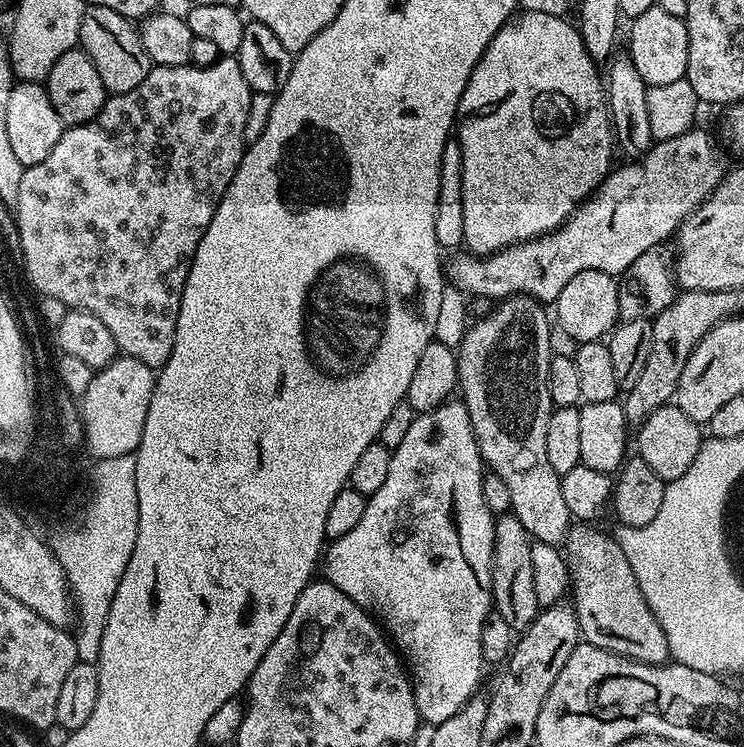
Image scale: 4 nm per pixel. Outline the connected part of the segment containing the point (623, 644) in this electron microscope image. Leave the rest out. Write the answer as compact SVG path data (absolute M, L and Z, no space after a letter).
M588 524L573 525L565 537L564 552L569 567L570 594L574 596L572 607L576 611L581 637L589 644L600 649L608 649L631 660L642 661L644 664L663 664L669 659L669 644L666 642L665 631L649 610L648 603L638 587L638 580L627 561L615 537L592 529Z

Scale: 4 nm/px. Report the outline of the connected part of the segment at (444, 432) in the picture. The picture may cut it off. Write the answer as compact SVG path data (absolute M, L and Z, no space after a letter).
M449 398L434 410L417 415L414 422L410 422L410 430L406 438L397 448L392 449L390 470L386 474L386 482L373 494L367 497L368 505L362 510L362 519L358 526L342 538L331 541L322 556L322 572L328 583L338 586L346 598L368 611L369 616L375 618L382 625L383 631L390 637L391 643L398 649L407 671L410 673L414 702L418 706L418 714L425 725L435 726L446 722L466 706L466 702L477 695L480 675L486 671L482 658L482 626L486 618L493 611L492 603L492 555L496 552L496 521L483 500L482 482L486 475L486 465L480 457L478 442L474 438L474 430L470 422L470 414L466 410L463 399Z

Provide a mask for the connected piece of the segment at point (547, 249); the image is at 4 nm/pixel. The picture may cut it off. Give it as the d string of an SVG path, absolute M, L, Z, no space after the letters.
M693 126L677 137L655 141L645 156L624 162L628 164L621 168L613 167L600 187L573 212L561 228L547 232L545 236L535 236L533 240L511 244L509 248L504 248L493 256L456 256L449 264L447 261L447 283L469 297L493 296L493 301L499 302L505 296L532 296L548 306L555 302L558 294L562 294L566 282L570 282L570 278L574 278L574 274L582 270L602 270L606 274L619 277L630 266L634 266L635 260L642 258L642 254L646 254L651 248L660 248L663 240L667 236L669 239L683 220L715 188L720 187L726 175L725 153L718 147L717 137L713 133L712 136L703 132L700 126Z

